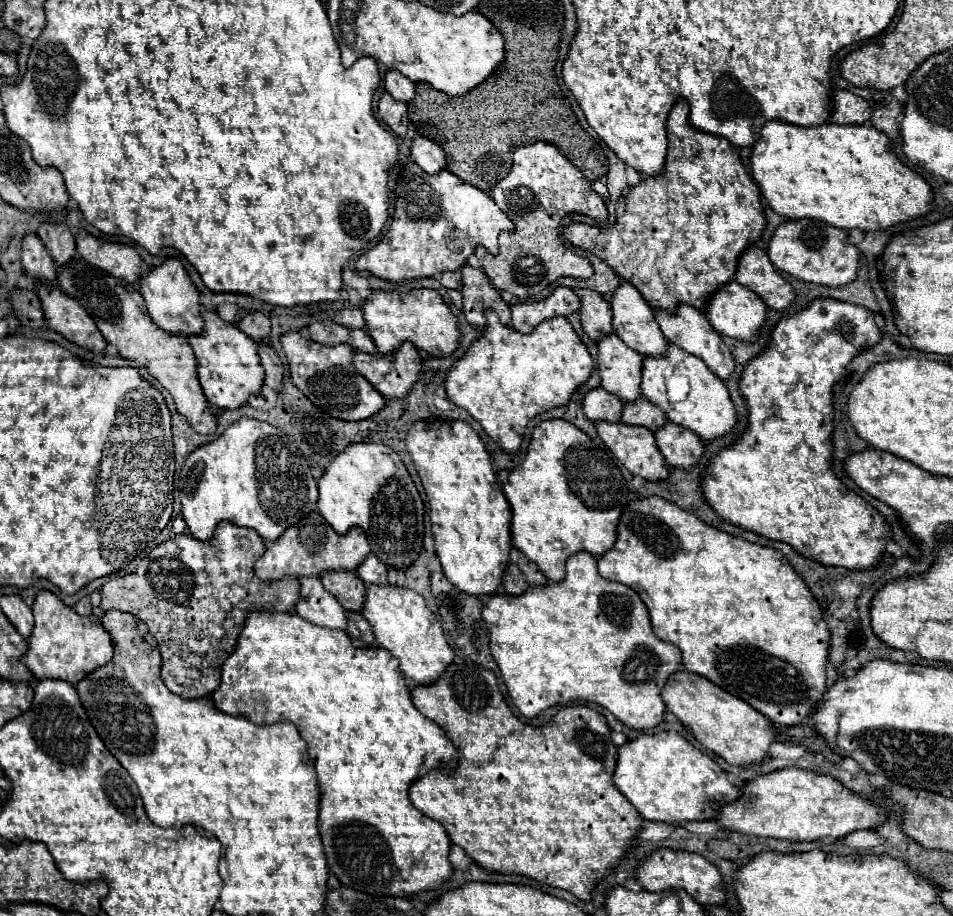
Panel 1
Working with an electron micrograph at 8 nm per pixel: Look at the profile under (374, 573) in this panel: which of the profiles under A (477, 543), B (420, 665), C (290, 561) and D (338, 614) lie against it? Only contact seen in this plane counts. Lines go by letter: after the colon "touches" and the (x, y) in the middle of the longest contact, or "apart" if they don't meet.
A: apart
B: touches (377, 584)
C: touches (363, 562)
D: apart

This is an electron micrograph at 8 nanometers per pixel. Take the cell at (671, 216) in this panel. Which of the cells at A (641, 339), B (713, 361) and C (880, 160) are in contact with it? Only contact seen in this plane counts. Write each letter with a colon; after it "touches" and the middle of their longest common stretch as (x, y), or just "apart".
A: touches (640, 292)
B: touches (678, 307)
C: touches (758, 188)

